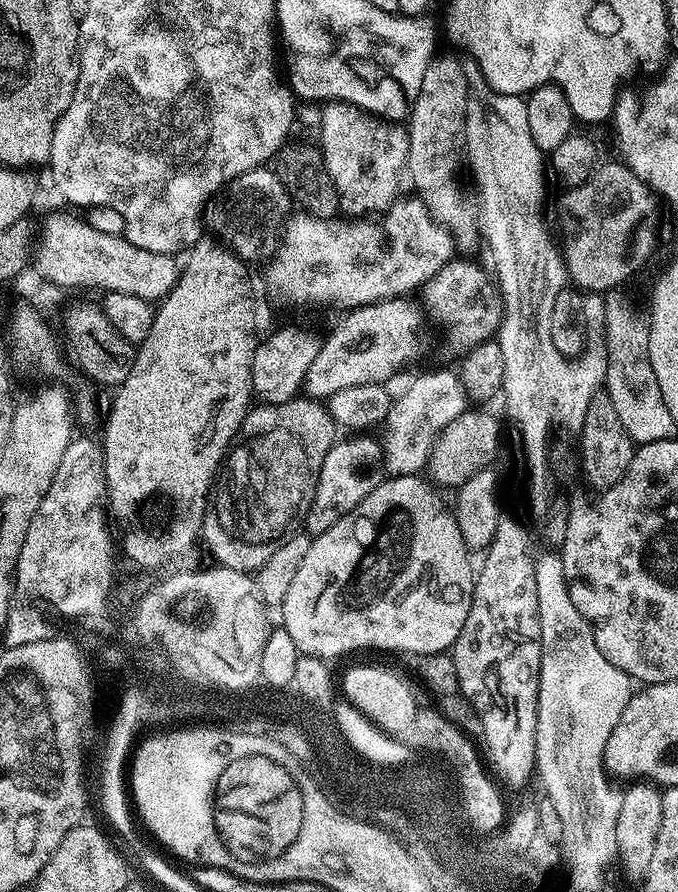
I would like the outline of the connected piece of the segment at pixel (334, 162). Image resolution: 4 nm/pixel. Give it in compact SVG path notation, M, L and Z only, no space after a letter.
M341 100L321 108L318 147L339 196L339 211L348 218L383 213L397 199L400 176L402 180L408 167L407 127Z

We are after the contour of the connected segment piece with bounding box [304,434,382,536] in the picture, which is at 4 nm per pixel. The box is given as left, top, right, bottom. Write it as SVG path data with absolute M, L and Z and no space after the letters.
M367 435L351 436L354 437L339 439L327 451L316 497L305 517L304 524L309 535L317 536L324 533L334 522L349 513L366 494L373 492L382 479L382 464L378 459L377 445L375 448L364 437Z

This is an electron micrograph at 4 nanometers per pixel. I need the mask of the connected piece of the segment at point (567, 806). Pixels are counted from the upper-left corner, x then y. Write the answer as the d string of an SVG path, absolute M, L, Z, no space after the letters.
M552 554L552 556L544 557L541 555L537 559L534 582L538 582L538 618L540 619L540 689L538 690L538 710L536 711L535 775L538 780L540 776L541 782L544 783L544 792L548 795L553 810L556 811L559 828L566 828L566 832L568 832L566 834L566 850L562 854L570 854L570 858L578 860L578 862L580 860L608 860L610 854L617 854L615 830L617 829L618 814L622 807L623 798L620 788L611 788L608 785L610 778L604 770L604 751L614 726L618 726L618 718L622 718L622 710L626 710L626 702L630 702L634 691L634 681L631 676L618 670L618 666L614 666L610 662L606 662L606 658L602 658L602 650L598 650L598 642L594 642L591 626L586 622L586 618L582 618L582 614L578 614L574 602L570 602L570 590L566 586L566 574L559 555Z

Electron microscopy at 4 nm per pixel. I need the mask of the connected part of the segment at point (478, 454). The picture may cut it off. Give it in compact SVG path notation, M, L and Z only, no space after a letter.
M472 408L465 409L465 412L440 432L432 444L426 463L426 472L431 483L441 489L459 489L471 476L493 463L492 455L496 452L496 439L499 436L500 426L490 413Z

